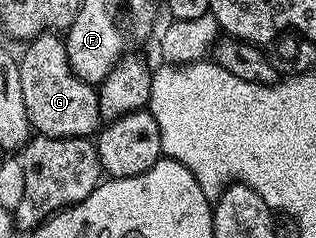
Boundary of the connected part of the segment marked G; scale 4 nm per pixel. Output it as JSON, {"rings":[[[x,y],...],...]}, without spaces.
{"rings":[[[59,34],[37,35],[19,56],[22,77],[22,101],[26,101],[28,126],[36,135],[50,137],[92,137],[102,126],[100,96],[91,83],[82,81],[72,72],[64,40]]]}

